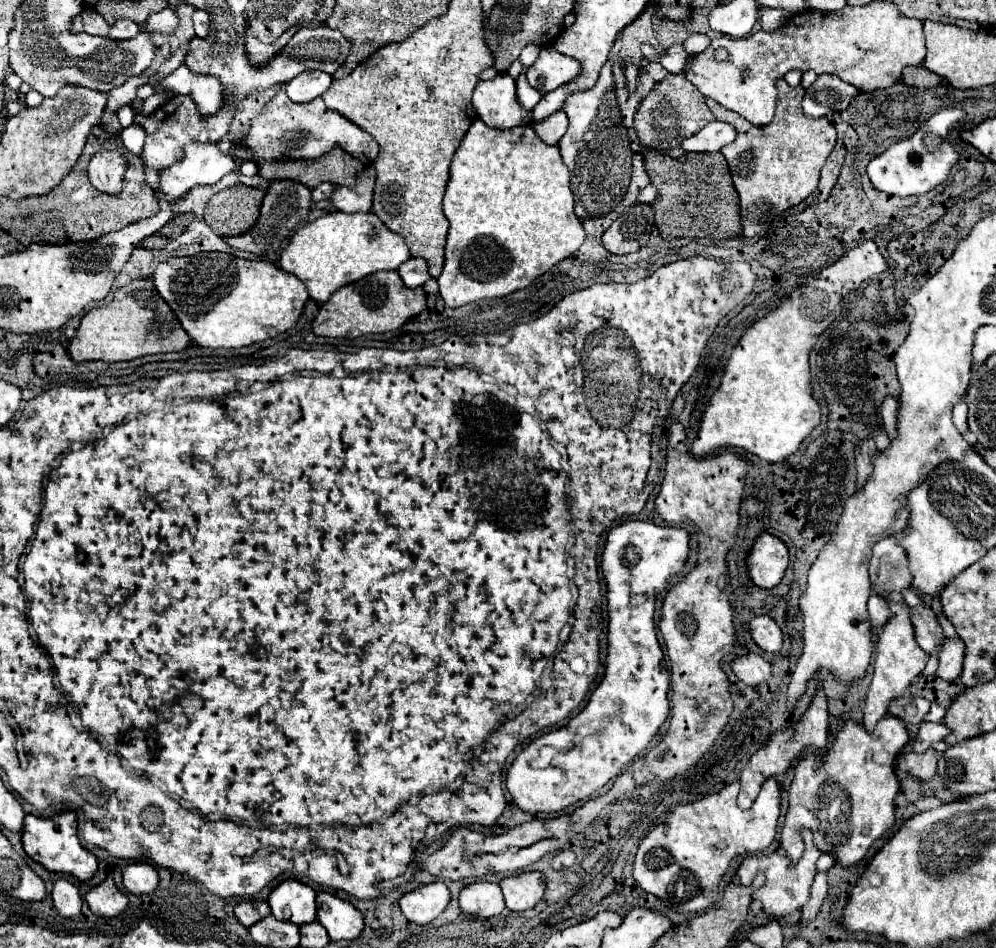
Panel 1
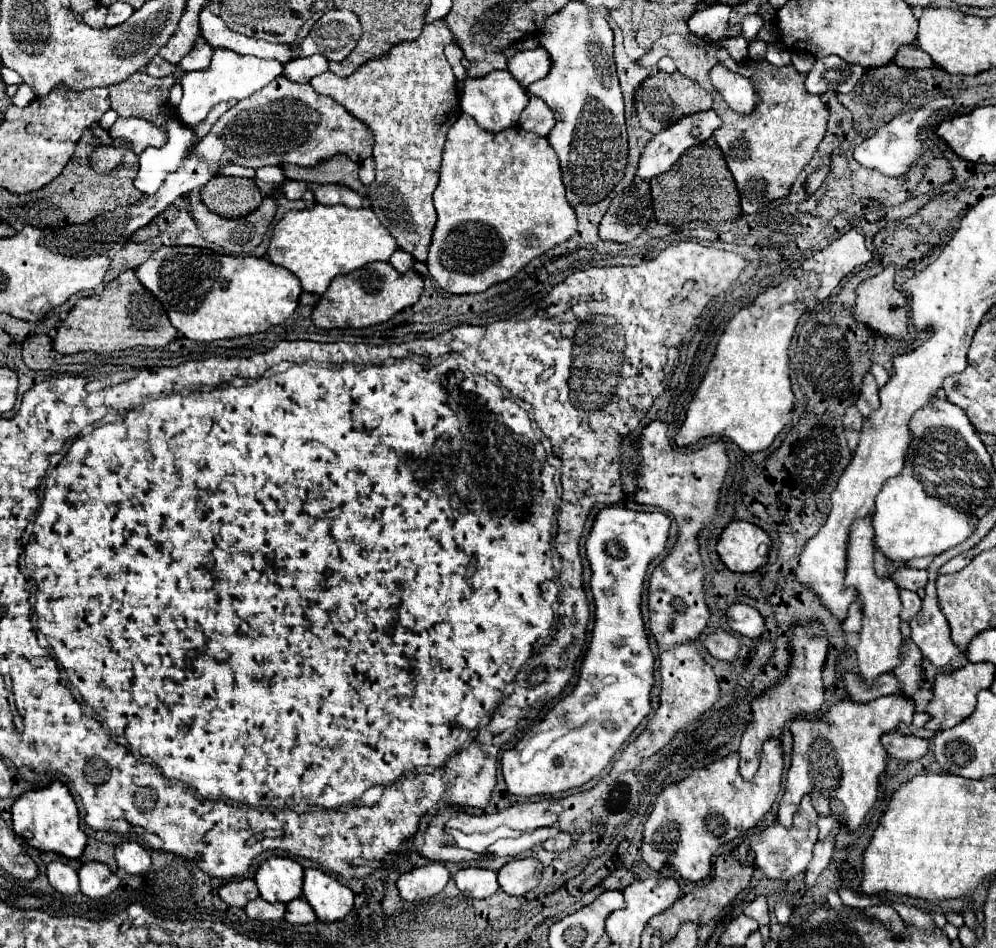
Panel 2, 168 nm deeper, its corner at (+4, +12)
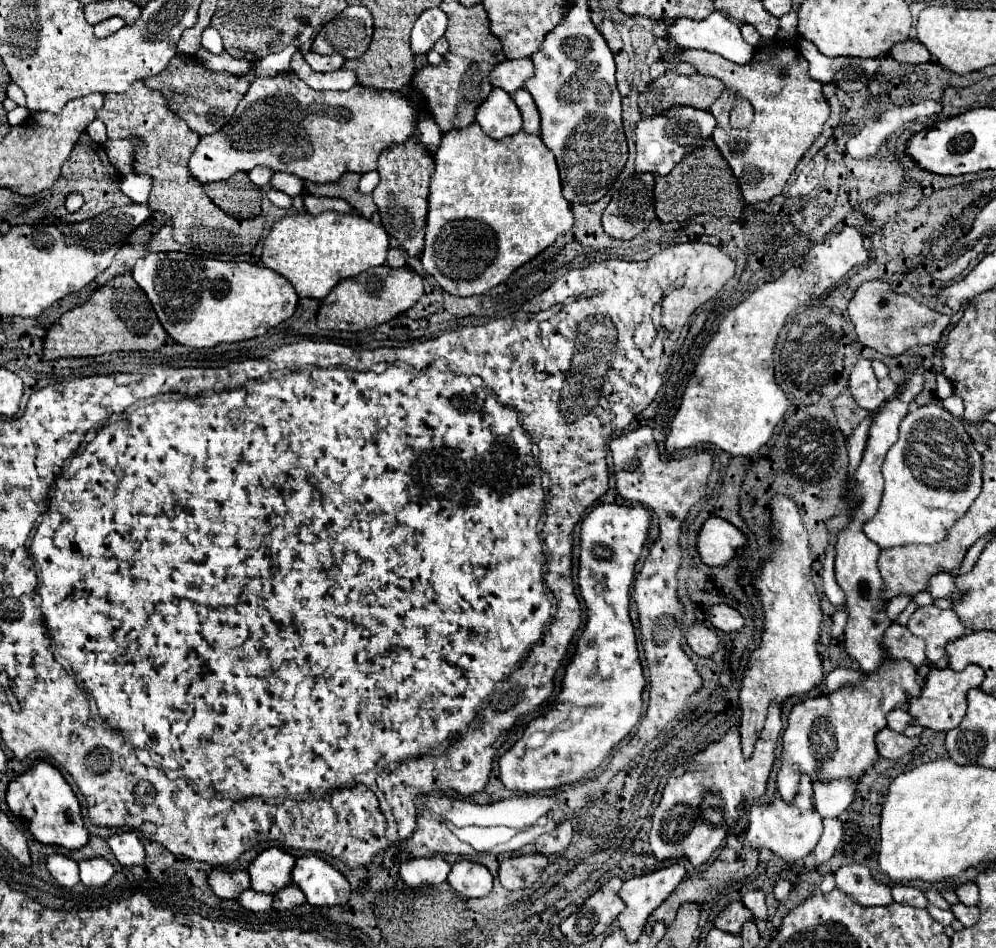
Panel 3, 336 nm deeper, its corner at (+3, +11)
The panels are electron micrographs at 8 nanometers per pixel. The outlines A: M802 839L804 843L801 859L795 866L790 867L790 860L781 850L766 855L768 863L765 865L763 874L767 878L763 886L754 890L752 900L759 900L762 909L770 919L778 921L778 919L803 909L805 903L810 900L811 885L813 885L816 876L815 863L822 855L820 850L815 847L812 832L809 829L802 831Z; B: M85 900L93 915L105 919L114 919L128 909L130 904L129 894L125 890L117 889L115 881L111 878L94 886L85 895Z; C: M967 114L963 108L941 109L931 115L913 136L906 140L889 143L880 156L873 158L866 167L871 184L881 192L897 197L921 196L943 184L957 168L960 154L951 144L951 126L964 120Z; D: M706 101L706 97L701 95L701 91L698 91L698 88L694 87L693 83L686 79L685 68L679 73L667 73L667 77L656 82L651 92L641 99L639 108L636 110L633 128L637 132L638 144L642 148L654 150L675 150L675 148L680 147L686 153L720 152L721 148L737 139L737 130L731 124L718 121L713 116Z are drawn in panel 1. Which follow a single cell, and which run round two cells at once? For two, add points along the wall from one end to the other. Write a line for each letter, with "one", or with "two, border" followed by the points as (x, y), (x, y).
A: one
B: one
C: one
D: two, border (715, 119), (690, 135), (680, 146)

